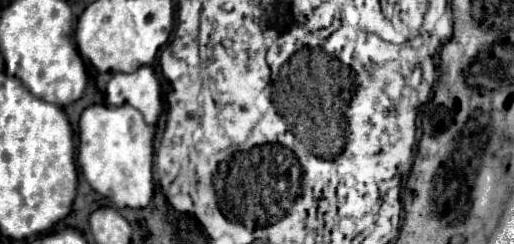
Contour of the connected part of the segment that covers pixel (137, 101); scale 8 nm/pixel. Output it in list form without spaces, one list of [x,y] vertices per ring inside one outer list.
[[[143,65],[135,73],[115,73],[107,83],[105,101],[107,105],[129,103],[149,125],[155,125],[161,113],[161,89],[153,69]]]

